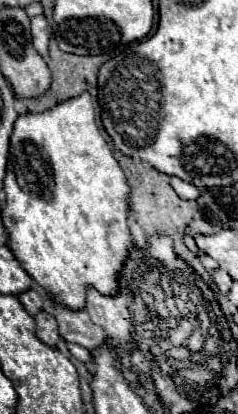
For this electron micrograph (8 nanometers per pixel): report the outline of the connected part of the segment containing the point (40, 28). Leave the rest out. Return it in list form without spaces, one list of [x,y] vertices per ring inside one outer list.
[[[44,16],[32,18],[32,42],[42,58],[48,58],[48,24]]]

